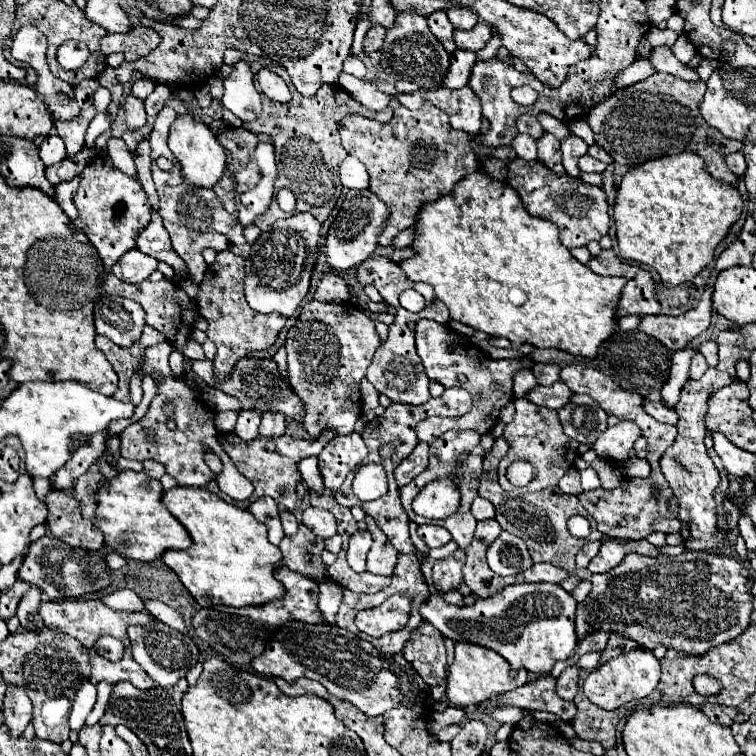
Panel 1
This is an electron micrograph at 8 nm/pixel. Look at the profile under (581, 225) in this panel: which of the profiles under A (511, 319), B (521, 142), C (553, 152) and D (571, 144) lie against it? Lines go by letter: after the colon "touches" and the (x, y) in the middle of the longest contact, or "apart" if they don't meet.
A: touches (537, 216)
B: touches (527, 159)
C: touches (543, 165)
D: touches (570, 176)

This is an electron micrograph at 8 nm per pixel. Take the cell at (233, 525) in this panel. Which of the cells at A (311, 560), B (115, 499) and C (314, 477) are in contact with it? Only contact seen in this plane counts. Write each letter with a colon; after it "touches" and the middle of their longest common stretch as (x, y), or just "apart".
A: touches (281, 554)
B: touches (181, 526)
C: apart

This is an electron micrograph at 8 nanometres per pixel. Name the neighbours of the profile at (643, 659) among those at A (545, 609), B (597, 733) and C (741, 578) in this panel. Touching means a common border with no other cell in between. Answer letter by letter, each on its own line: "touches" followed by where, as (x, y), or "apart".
A: apart
B: touches (598, 705)
C: touches (645, 647)

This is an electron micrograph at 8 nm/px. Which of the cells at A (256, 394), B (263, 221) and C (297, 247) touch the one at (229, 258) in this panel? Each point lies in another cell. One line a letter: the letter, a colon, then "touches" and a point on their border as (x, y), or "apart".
A: touches (230, 372)
B: apart
C: touches (248, 303)

